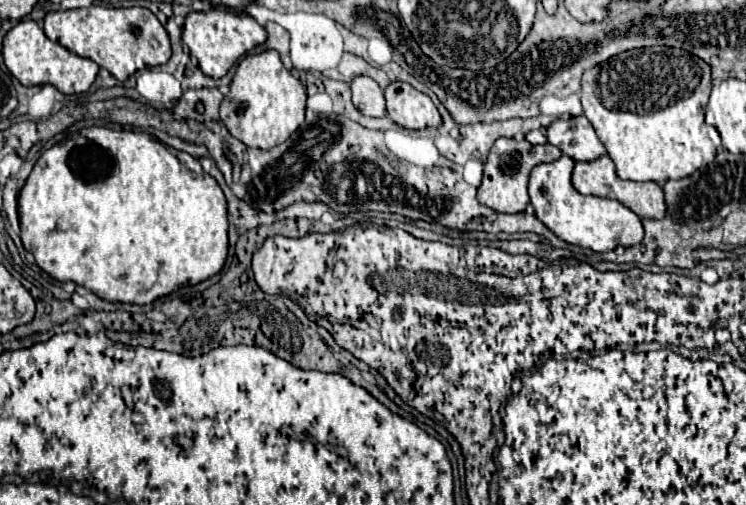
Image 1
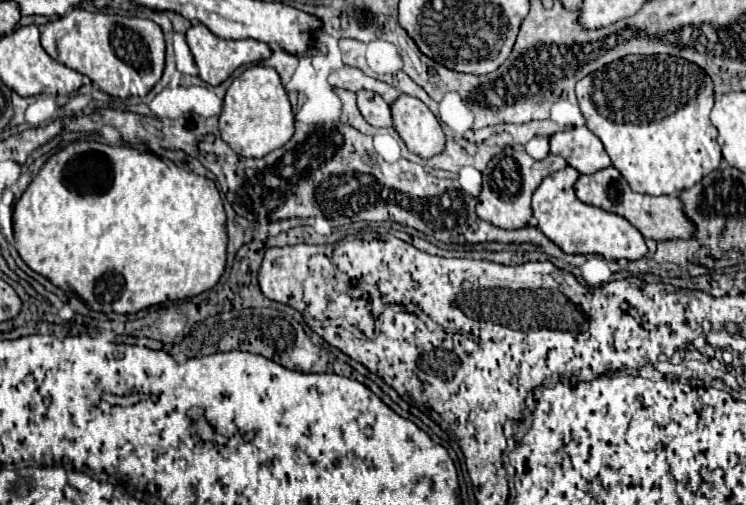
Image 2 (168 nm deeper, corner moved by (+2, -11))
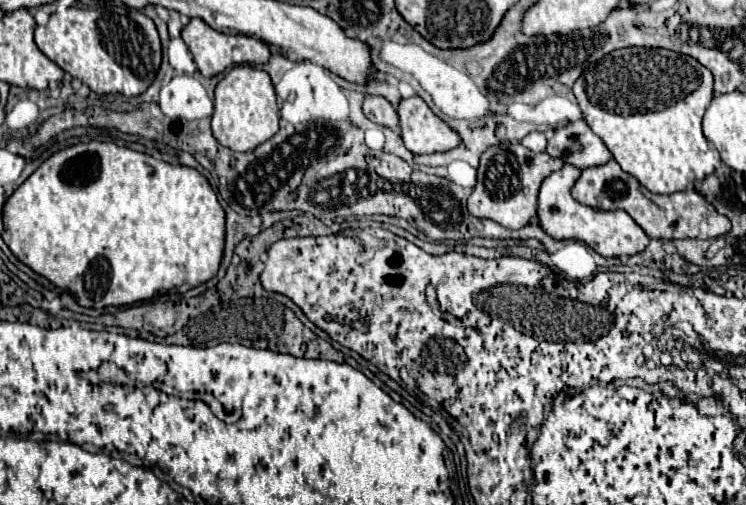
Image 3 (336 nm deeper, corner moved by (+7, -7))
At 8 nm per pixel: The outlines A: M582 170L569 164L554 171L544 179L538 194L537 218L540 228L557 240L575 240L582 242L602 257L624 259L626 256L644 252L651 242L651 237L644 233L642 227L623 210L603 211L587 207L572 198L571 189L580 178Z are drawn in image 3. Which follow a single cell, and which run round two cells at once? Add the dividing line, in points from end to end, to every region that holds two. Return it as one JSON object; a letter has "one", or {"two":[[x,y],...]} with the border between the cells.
{"A":"one"}

